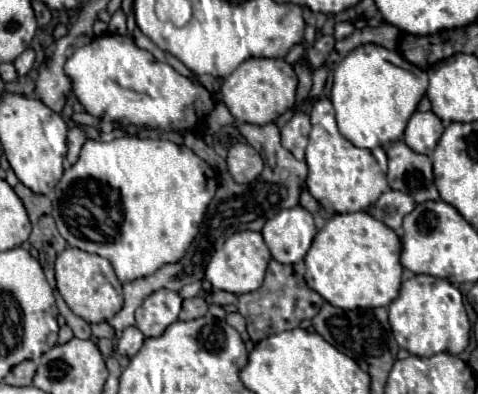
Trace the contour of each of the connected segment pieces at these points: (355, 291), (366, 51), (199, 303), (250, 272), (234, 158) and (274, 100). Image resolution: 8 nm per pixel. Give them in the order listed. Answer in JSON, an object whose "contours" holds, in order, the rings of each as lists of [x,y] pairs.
{"contours":[[[[333,214],[317,232],[305,256],[305,280],[309,288],[321,294],[329,304],[343,310],[389,306],[397,298],[401,286],[403,266],[399,256],[399,236],[371,214]]],[[[377,44],[357,46],[335,66],[333,74],[331,102],[337,112],[339,132],[355,146],[369,150],[403,136],[407,120],[427,90],[425,70],[411,66],[399,52]]],[[[203,296],[187,298],[187,300],[183,300],[183,310],[179,314],[179,320],[193,320],[193,318],[205,316],[207,314],[207,308],[209,308],[209,304],[205,302]]],[[[251,230],[235,232],[231,238],[227,238],[223,248],[211,256],[205,278],[213,284],[215,290],[233,292],[239,296],[239,294],[257,290],[263,284],[263,276],[265,276],[269,260],[271,260],[271,254],[267,244],[263,242],[261,232],[251,232]]],[[[239,142],[227,154],[227,168],[237,184],[249,184],[261,174],[263,160],[255,148]]],[[[249,58],[229,78],[225,78],[221,90],[223,102],[237,122],[263,126],[275,122],[283,112],[295,106],[297,76],[293,66],[283,58]]]]}

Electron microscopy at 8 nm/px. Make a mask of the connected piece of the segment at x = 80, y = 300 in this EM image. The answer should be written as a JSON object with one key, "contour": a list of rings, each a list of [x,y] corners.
{"contour":[[[67,246],[55,260],[55,282],[57,282],[59,294],[73,310],[73,314],[77,314],[89,324],[111,320],[123,306],[121,282],[117,280],[111,262],[97,254],[89,254],[85,250]]]}

